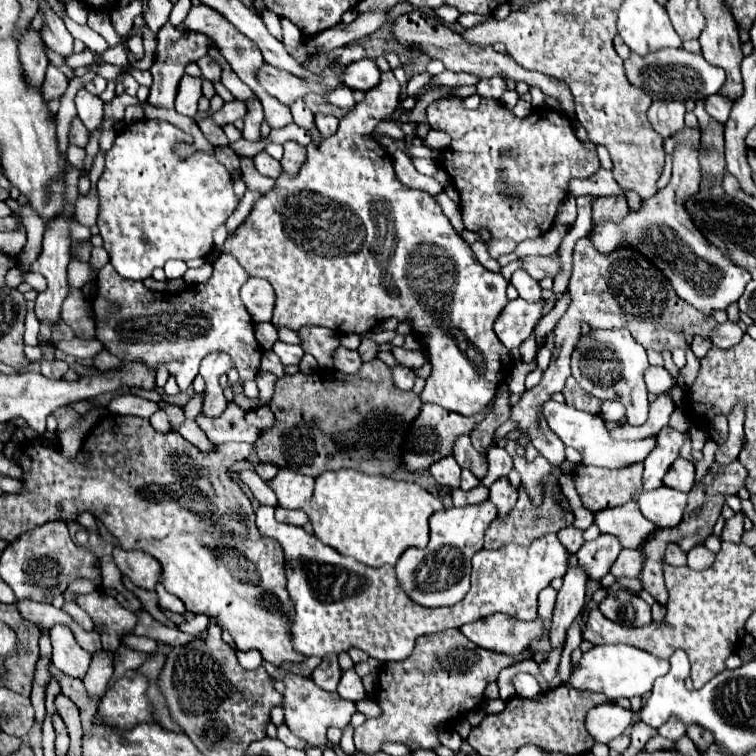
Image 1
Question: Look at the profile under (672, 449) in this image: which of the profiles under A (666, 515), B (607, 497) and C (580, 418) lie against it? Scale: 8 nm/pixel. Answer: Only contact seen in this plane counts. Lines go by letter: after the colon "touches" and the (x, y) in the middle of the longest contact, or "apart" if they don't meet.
A: touches (650, 489)
B: touches (642, 476)
C: touches (651, 450)

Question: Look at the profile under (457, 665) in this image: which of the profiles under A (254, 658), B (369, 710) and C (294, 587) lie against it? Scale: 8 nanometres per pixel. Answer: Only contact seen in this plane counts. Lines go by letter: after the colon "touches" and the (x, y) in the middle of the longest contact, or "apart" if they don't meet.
A: apart
B: touches (379, 709)
C: touches (415, 642)

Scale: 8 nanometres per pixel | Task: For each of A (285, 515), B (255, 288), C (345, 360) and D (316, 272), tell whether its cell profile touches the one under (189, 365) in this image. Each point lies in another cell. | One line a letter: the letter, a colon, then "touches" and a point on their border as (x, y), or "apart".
A: apart
B: touches (244, 303)
C: apart
D: touches (238, 262)

